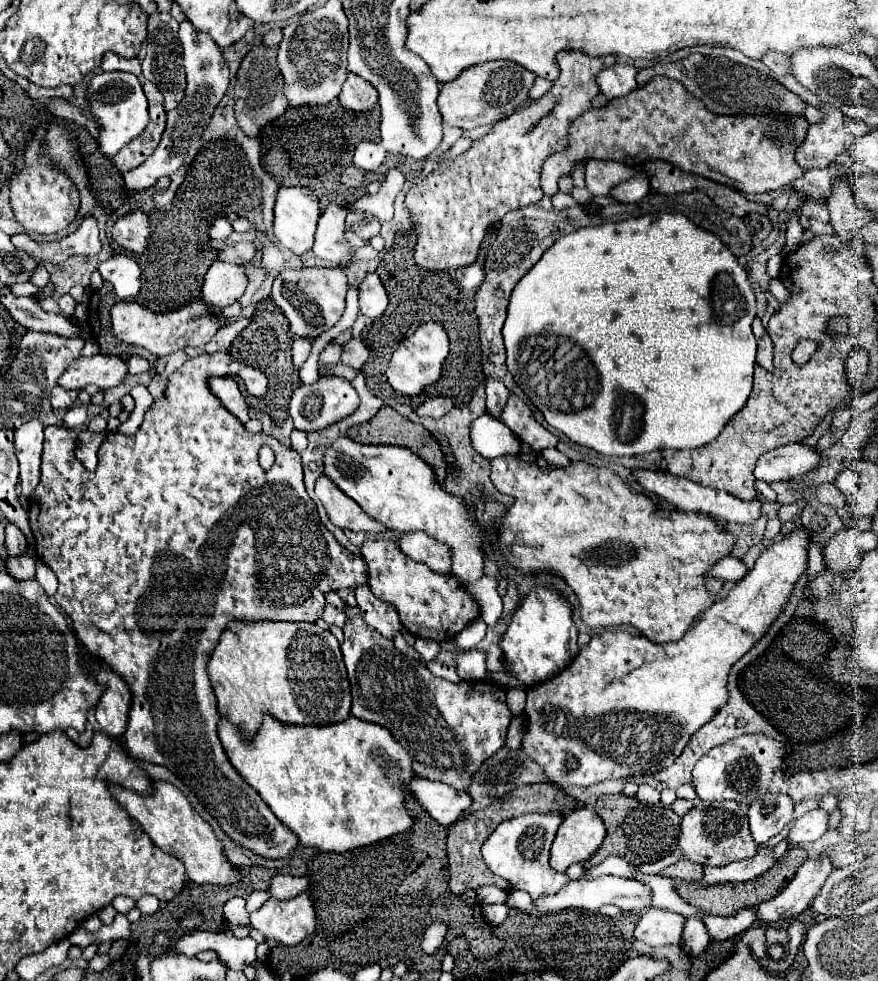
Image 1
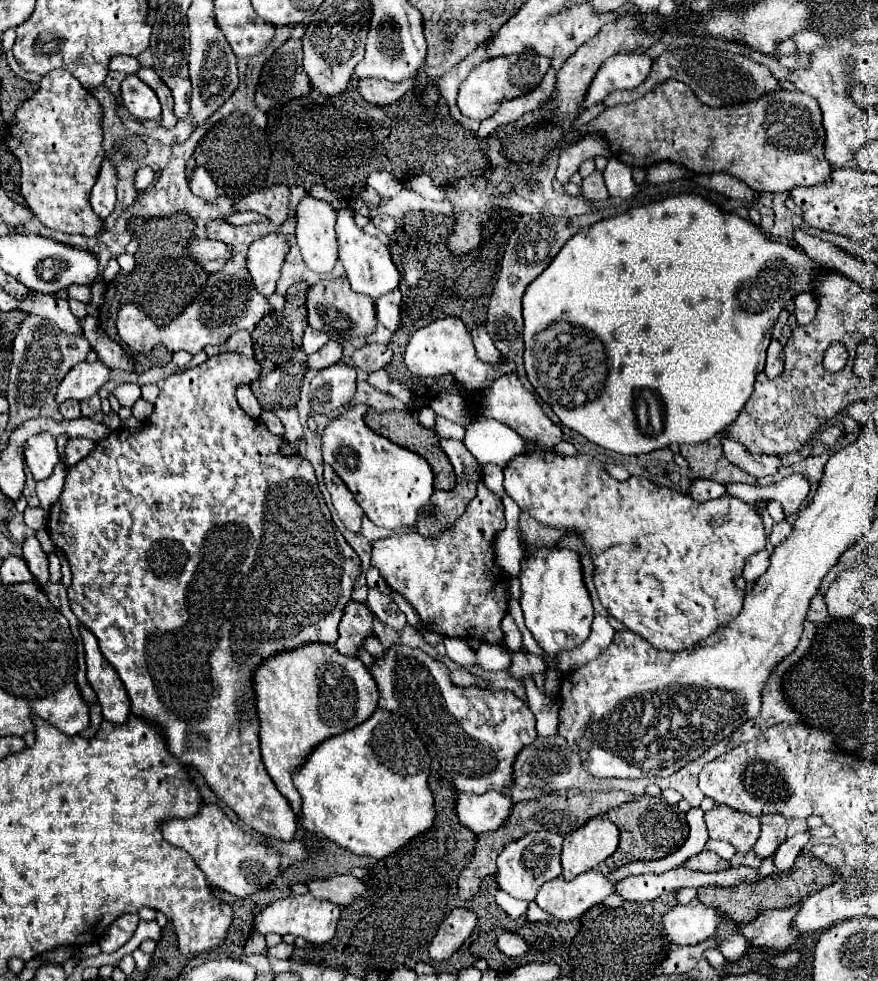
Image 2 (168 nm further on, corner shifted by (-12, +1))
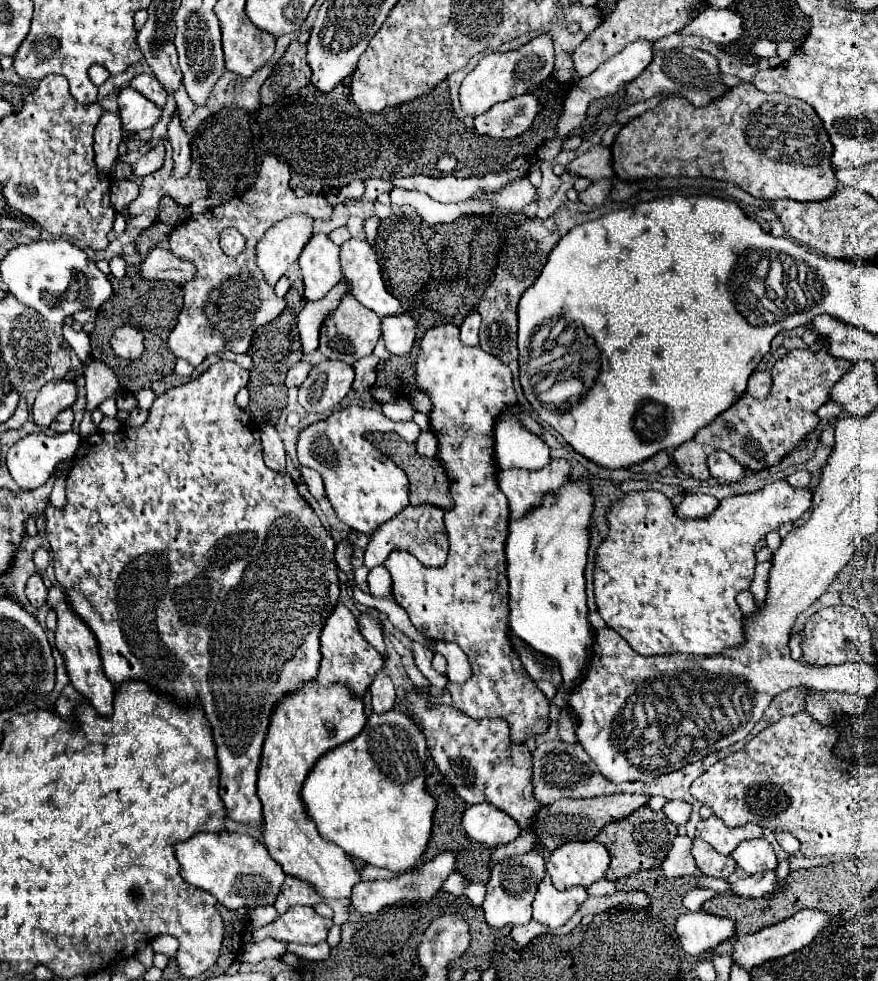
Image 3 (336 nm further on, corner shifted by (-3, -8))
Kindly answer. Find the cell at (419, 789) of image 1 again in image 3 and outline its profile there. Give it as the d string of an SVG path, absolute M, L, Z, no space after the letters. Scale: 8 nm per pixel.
M489 802L469 806L463 812L463 828L471 840L489 848L509 844L519 836L517 822Z

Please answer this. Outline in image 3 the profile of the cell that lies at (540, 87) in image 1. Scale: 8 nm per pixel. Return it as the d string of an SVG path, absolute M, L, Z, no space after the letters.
M535 94L515 96L507 102L495 104L491 110L473 120L477 134L491 138L515 138L523 134L539 114L539 98Z

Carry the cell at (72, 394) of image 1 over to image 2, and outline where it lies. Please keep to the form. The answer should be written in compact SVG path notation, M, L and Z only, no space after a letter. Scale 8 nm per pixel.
M64 401L60 405L60 413L64 419L78 419L80 417L80 403L78 401Z

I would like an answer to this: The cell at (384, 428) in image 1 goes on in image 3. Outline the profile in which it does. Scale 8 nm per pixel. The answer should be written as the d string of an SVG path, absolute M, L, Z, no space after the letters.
M369 432L369 434L365 434L365 438L371 440L375 448L379 448L387 458L391 458L409 476L409 482L411 482L411 490L409 490L411 504L433 504L433 506L439 506L439 508L445 508L445 510L453 508L453 498L449 494L447 474L443 474L441 462L437 462L433 458L427 458L427 456L421 456L415 450L413 442L405 442L395 432Z

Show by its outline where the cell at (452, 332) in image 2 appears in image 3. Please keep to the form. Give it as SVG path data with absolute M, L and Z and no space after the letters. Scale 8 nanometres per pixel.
M441 324L441 326L435 326L435 328L429 328L425 332L425 336L421 338L421 344L419 344L419 356L415 360L415 380L417 380L417 386L427 392L431 396L431 402L433 402L433 410L431 410L431 428L433 432L437 434L437 440L439 440L439 460L451 480L451 496L455 498L455 506L451 510L445 512L445 526L447 526L447 532L449 532L449 556L447 556L447 562L445 566L441 568L427 568L427 566L421 566L421 562L409 554L407 550L393 550L387 560L383 562L383 566L389 570L391 578L393 578L393 598L397 600L399 606L403 606L409 614L409 620L413 622L413 626L425 634L427 638L433 638L433 640L441 640L441 642L455 642L467 656L469 656L469 662L471 662L471 670L473 670L473 676L465 682L465 684L449 684L449 690L451 690L451 696L453 696L453 706L461 712L465 712L467 716L471 718L505 718L511 726L511 740L513 742L523 742L527 740L529 736L535 736L535 734L541 734L547 730L547 716L549 716L549 700L545 698L545 694L533 684L533 680L527 676L527 672L523 670L521 662L519 662L519 656L517 652L513 650L513 646L509 644L509 638L507 638L507 630L509 630L509 622L507 622L507 616L509 616L509 606L507 606L507 576L505 576L505 540L507 540L507 526L509 526L509 502L505 498L505 494L499 490L497 486L497 470L495 470L495 458L493 458L493 428L495 428L495 418L503 412L503 408L509 408L513 404L517 404L517 396L515 396L515 388L513 388L513 380L511 380L511 370L509 366L487 354L485 350L481 350L479 346L471 348L471 346L465 346L461 340L459 340L459 328L453 326L453 324Z

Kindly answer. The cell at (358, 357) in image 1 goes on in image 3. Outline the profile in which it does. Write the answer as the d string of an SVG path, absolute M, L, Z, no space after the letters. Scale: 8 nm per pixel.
M375 354L359 358L359 362L353 364L355 370L355 382L353 382L353 390L355 392L365 392L375 384L375 370L377 370L379 358Z

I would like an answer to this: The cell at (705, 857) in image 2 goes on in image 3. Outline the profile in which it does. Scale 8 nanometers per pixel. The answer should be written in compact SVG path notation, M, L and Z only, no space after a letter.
M703 840L693 842L693 858L697 860L697 866L703 874L707 876L717 876L717 878L729 878L731 872L735 870L735 860L729 856L719 854L715 848L711 848Z

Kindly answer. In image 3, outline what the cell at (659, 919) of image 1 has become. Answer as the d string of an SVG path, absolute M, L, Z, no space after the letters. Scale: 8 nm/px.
M685 912L675 922L677 942L687 954L699 956L719 942L735 934L733 922L729 918L705 914L705 912Z

